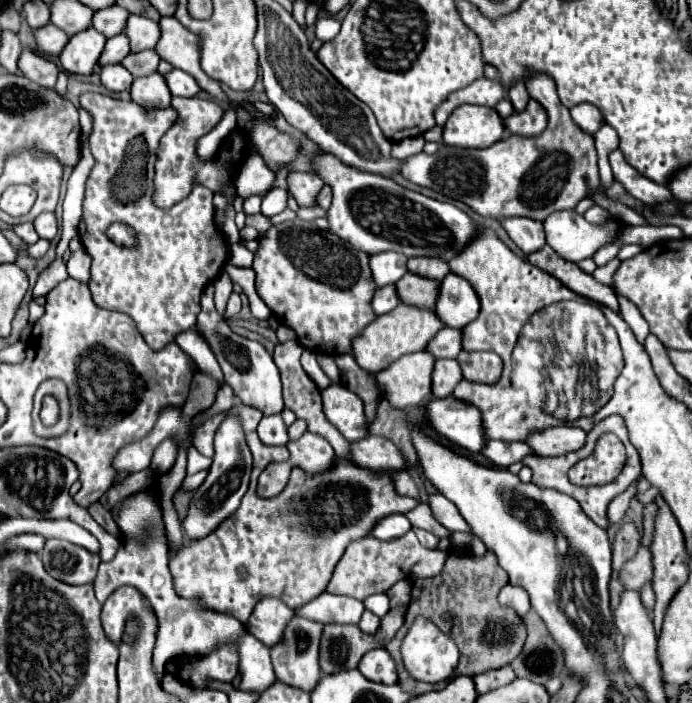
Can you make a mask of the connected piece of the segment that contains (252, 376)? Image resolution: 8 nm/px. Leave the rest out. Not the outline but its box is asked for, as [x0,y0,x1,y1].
[194,284,284,414]

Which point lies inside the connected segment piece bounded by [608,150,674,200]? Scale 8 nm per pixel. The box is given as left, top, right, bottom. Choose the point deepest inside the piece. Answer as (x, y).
(640, 187)

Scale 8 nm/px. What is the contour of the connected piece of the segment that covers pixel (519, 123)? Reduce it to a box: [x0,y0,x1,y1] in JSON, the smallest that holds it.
[504,98,548,136]

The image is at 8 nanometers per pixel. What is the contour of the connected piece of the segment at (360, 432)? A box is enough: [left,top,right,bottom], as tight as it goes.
[320,384,368,442]

